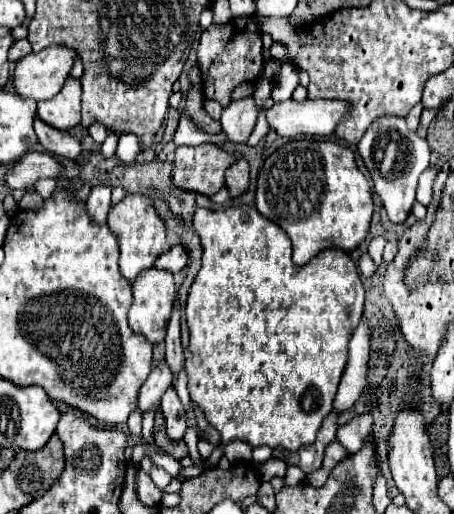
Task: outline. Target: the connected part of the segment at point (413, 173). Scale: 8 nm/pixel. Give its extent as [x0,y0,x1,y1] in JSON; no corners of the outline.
[357,117,431,223]

